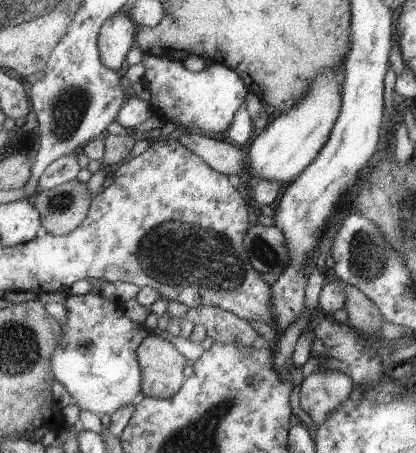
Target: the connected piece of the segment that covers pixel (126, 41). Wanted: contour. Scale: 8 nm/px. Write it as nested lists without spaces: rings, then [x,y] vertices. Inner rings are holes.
[[[124,8],[119,9],[103,23],[98,43],[102,61],[109,68],[121,73],[125,69],[125,58],[134,45],[137,29]]]

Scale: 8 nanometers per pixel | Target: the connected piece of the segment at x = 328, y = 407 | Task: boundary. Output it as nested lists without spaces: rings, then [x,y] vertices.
[[[317,370],[304,378],[297,387],[300,407],[319,426],[348,399],[353,384],[349,376],[339,371]]]

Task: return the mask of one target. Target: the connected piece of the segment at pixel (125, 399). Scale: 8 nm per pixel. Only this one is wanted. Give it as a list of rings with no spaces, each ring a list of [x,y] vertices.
[[[95,281],[93,288],[84,295],[68,293],[64,300],[66,321],[52,367],[56,380],[67,388],[80,410],[110,415],[141,398],[143,374],[136,354],[149,332],[141,324],[129,320],[125,306],[102,296],[100,287],[101,283]]]

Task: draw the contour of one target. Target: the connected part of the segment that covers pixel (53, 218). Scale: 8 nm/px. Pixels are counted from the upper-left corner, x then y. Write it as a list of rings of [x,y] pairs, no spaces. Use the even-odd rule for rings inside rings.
[[[75,179],[39,191],[32,201],[41,213],[42,226],[46,232],[63,236],[71,234],[84,223],[93,199],[89,186]]]

